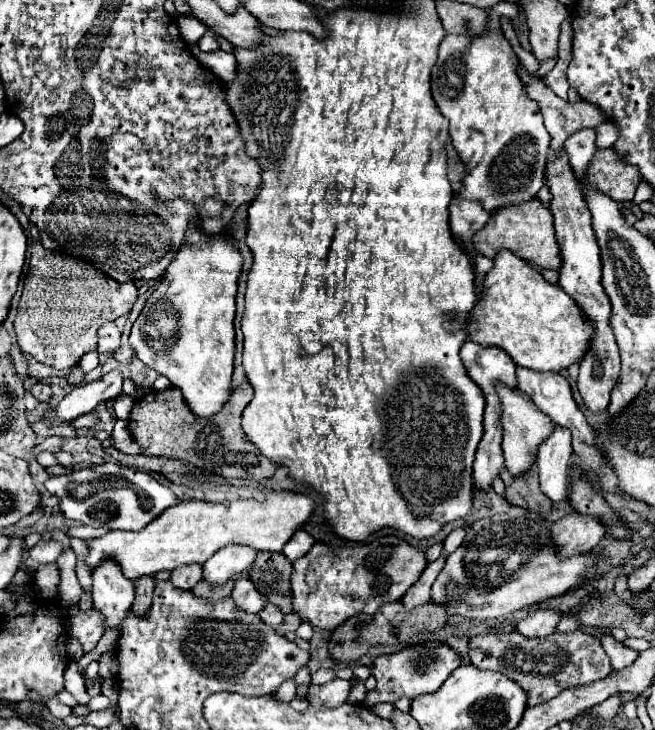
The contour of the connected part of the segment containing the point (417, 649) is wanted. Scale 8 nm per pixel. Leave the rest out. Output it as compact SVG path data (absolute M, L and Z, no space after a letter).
M428 640L422 644L410 644L406 648L402 648L400 652L394 654L384 654L378 656L372 664L372 676L378 680L376 690L370 692L364 700L364 704L368 704L370 708L374 708L380 702L396 702L400 698L408 698L414 700L422 694L430 694L434 690L438 690L444 680L462 664L462 658L456 650L452 650L446 642L440 640Z

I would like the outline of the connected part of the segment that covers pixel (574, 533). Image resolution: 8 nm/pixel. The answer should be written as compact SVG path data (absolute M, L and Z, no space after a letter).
M570 512L550 526L550 534L562 556L590 552L604 536L606 526L598 516Z

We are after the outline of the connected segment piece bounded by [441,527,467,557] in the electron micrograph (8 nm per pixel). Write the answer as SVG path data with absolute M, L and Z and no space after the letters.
M459 527L453 530L444 541L444 549L441 557L448 557L459 546L461 546L466 536L466 533L467 530L463 527Z

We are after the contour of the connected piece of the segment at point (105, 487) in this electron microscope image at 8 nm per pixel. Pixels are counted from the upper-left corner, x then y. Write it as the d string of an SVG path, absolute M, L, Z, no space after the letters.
M102 462L94 468L52 476L46 482L46 490L60 498L60 510L66 518L108 530L142 530L166 508L178 504L176 494L166 484L160 484L148 472L120 466L116 462Z

